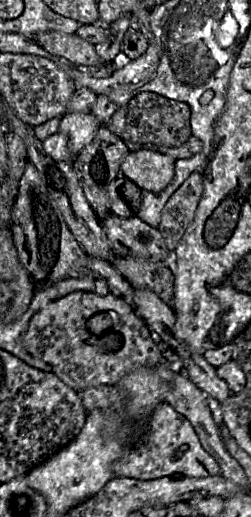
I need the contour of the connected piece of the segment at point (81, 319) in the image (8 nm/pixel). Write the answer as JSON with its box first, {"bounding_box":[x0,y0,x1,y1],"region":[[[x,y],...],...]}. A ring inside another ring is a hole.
{"bounding_box":[21,291,163,392],"region":[[[76,291],[49,303],[33,315],[21,336],[21,344],[31,356],[51,365],[52,372],[77,392],[103,384],[116,384],[136,368],[155,367],[163,362],[163,344],[153,336],[134,306],[112,293],[100,296],[95,292]],[[100,313],[109,316],[111,325],[103,334],[96,335],[88,330],[87,320]]]}

